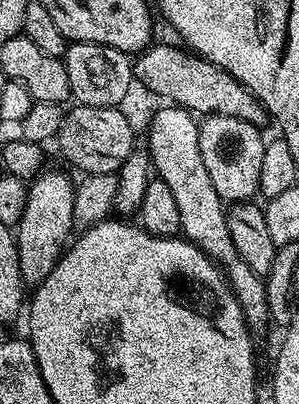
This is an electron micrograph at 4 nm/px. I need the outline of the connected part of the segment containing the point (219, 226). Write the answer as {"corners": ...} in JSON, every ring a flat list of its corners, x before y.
{"corners":[[172,104,162,105,162,110,153,114,149,122,149,160,156,177,171,188,171,196,179,208,179,224,181,234,194,242,206,256,212,258,229,279,229,287,243,308,245,323,251,328,270,325,269,309,265,299,265,283,262,275,251,272,247,264,235,252,235,244,231,244,231,236,227,228,226,203,215,192,215,184,211,184,211,176,207,172,207,164,203,164,203,156,199,152,199,122,190,111]]}

